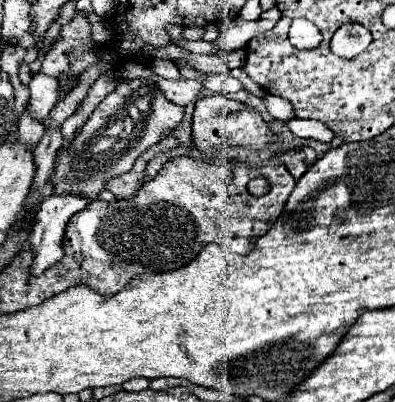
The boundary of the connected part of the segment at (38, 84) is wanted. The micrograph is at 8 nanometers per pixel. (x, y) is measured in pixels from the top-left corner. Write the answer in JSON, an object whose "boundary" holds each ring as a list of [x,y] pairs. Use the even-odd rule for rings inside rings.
{"boundary":[[[35,73],[29,83],[29,89],[31,89],[29,115],[35,121],[45,123],[49,111],[55,107],[57,101],[57,79],[45,73]]]}

